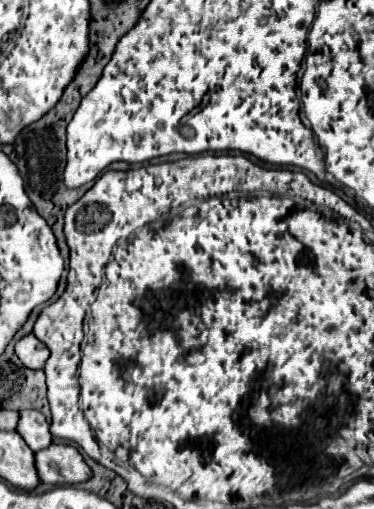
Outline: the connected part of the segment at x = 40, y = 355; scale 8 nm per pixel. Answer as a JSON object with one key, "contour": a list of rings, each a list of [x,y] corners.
{"contour":[[[24,336],[16,342],[16,354],[26,364],[26,368],[42,370],[46,366],[46,360],[50,358],[50,350],[46,344],[42,344],[36,336]]]}

